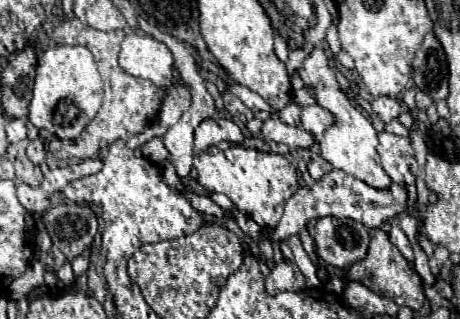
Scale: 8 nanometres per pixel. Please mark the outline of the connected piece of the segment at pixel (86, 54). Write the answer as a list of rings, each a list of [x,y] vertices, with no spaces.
[[[55,46],[39,54],[35,68],[33,100],[29,120],[35,128],[45,128],[59,138],[77,138],[101,108],[103,80],[93,54],[85,46]]]

